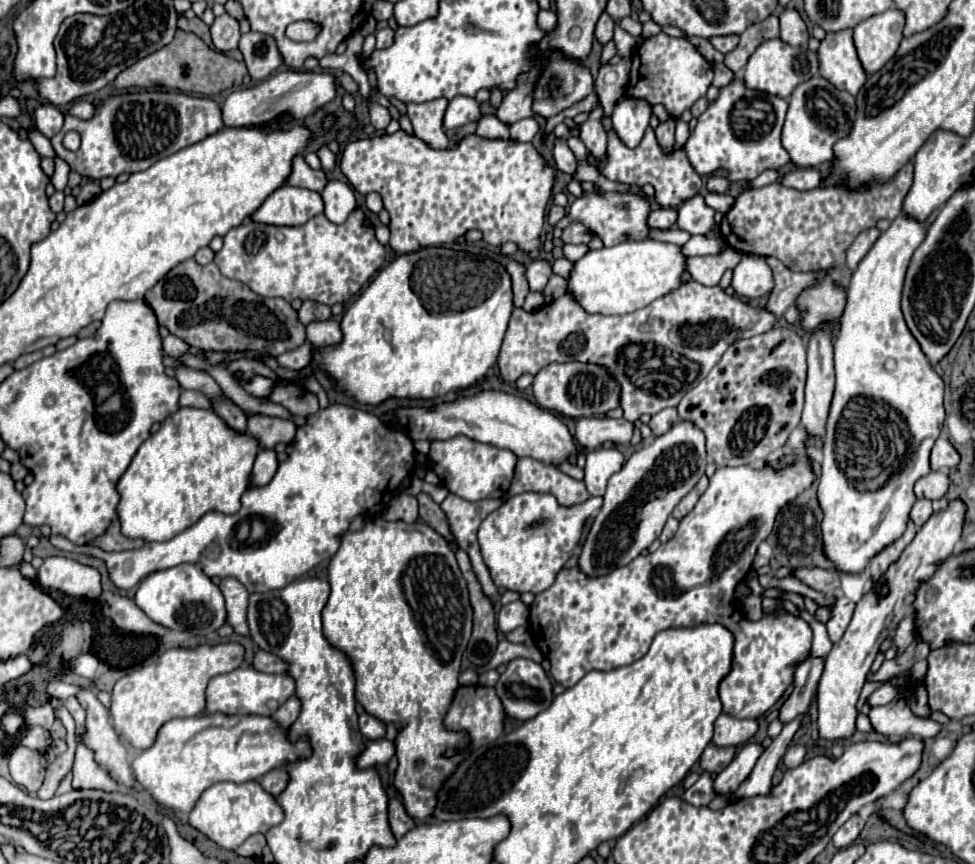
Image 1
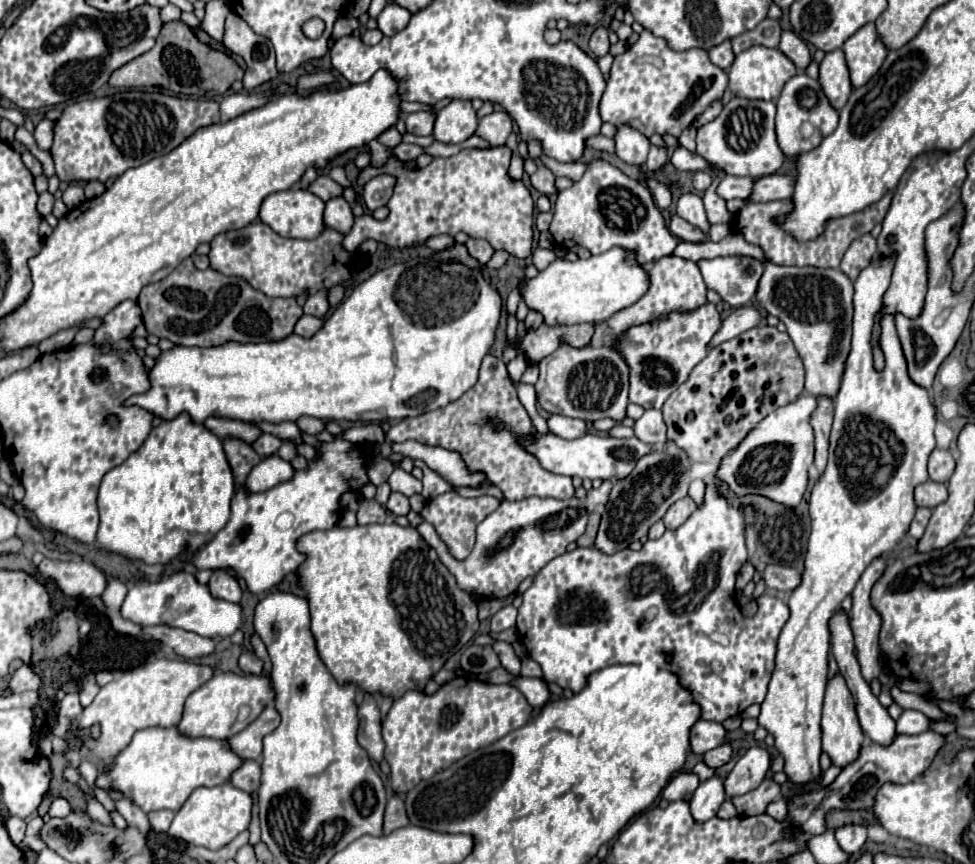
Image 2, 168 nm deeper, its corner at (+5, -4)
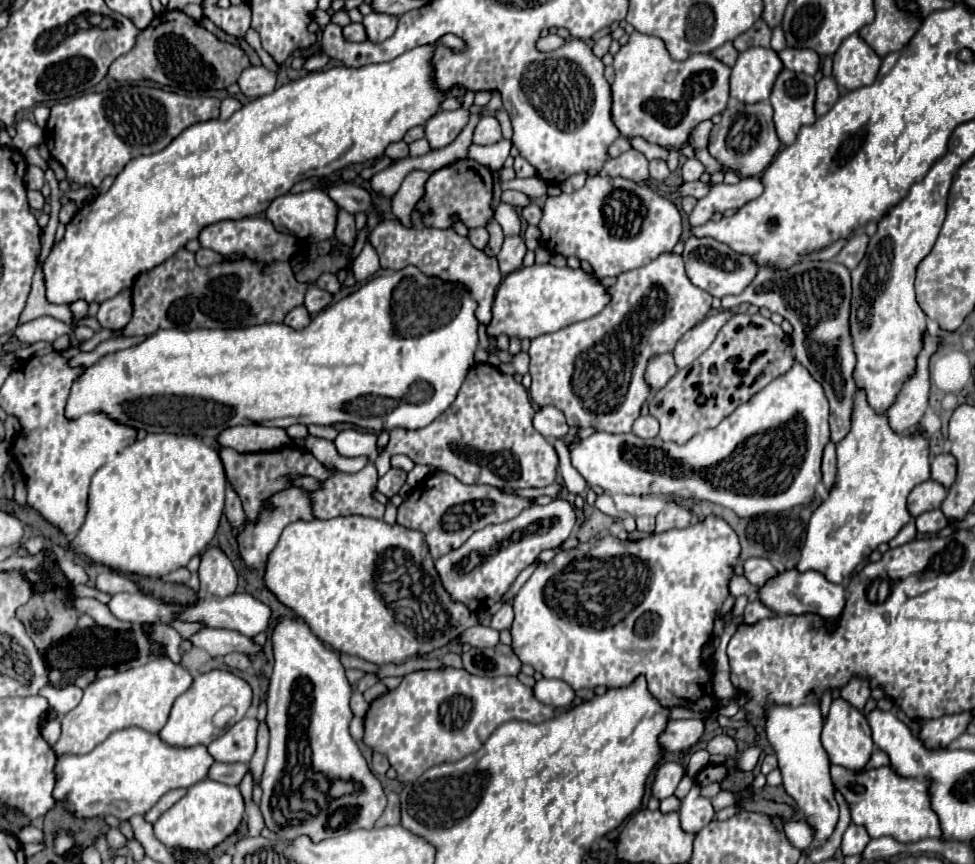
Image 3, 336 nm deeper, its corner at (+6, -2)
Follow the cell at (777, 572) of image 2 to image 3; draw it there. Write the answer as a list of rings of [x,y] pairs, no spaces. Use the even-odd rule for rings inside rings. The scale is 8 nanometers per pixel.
[[[750,558],[750,560],[744,562],[744,576],[756,588],[758,586],[762,588],[768,580],[776,578],[778,574],[780,574],[778,568],[770,560],[766,560],[766,558]]]

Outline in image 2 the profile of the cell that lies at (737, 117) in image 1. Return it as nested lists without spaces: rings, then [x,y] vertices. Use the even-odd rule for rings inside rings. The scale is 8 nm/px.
[[[731,98],[723,112],[697,130],[697,152],[733,176],[761,178],[775,174],[783,164],[783,152],[775,138],[775,102]]]

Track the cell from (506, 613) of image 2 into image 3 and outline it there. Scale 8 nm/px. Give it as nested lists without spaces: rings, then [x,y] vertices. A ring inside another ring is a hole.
[[[502,604],[502,608],[492,616],[492,622],[490,622],[490,626],[494,628],[494,630],[504,630],[504,628],[510,628],[510,624],[512,624],[512,620],[514,620],[514,612],[512,612],[512,604]]]

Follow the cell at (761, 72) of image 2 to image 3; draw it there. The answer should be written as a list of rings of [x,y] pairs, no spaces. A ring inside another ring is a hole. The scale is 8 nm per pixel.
[[[748,48],[738,56],[732,68],[730,96],[746,104],[768,100],[782,68],[772,48]]]

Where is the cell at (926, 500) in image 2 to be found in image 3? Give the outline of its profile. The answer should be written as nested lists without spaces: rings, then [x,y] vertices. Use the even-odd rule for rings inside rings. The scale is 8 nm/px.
[[[926,480],[926,482],[918,484],[910,492],[910,496],[908,496],[908,510],[916,518],[916,514],[940,508],[940,504],[946,498],[946,494],[948,494],[948,490],[942,484],[934,482],[934,480]]]

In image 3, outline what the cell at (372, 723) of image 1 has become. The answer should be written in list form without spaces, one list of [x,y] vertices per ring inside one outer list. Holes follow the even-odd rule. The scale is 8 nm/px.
[[[372,752],[372,770],[376,774],[386,774],[388,768],[390,768],[388,758],[384,754],[380,754],[380,752]]]

